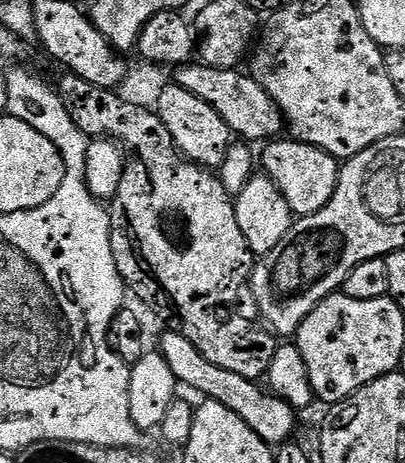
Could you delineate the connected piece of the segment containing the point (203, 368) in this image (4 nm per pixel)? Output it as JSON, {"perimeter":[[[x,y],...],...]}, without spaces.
{"perimeter":[[[166,330],[158,345],[159,352],[169,362],[175,379],[203,394],[204,398],[213,399],[226,408],[233,410],[263,441],[272,447],[282,446],[294,435],[297,425],[296,408],[266,391],[258,382],[238,376],[227,369],[219,369],[217,365],[201,357],[200,350],[191,341],[181,337],[172,330]]]}

